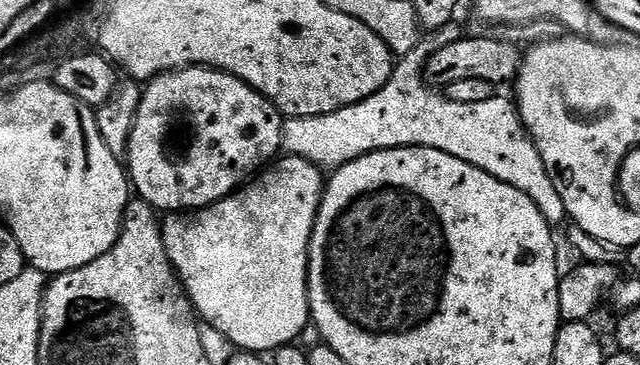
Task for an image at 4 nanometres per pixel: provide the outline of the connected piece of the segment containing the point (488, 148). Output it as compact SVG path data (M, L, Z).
M451 28L424 35L418 46L396 63L383 89L353 106L345 106L333 114L284 119L282 151L288 156L305 158L321 170L334 170L371 152L390 148L441 150L521 190L552 226L559 226L562 220L568 219L565 202L561 202L561 194L557 194L557 186L549 178L545 162L519 117L518 107L512 101L510 104L502 100L499 94L489 102L453 102L427 83L427 59L456 39Z

